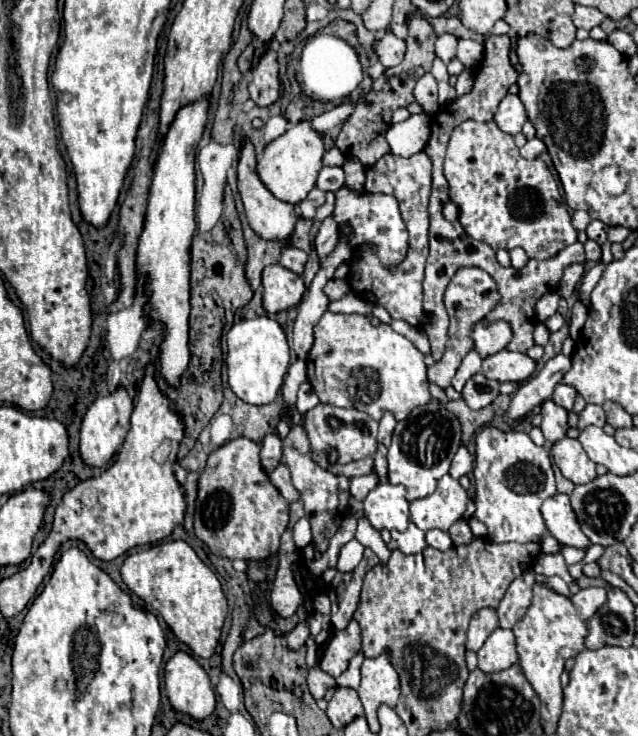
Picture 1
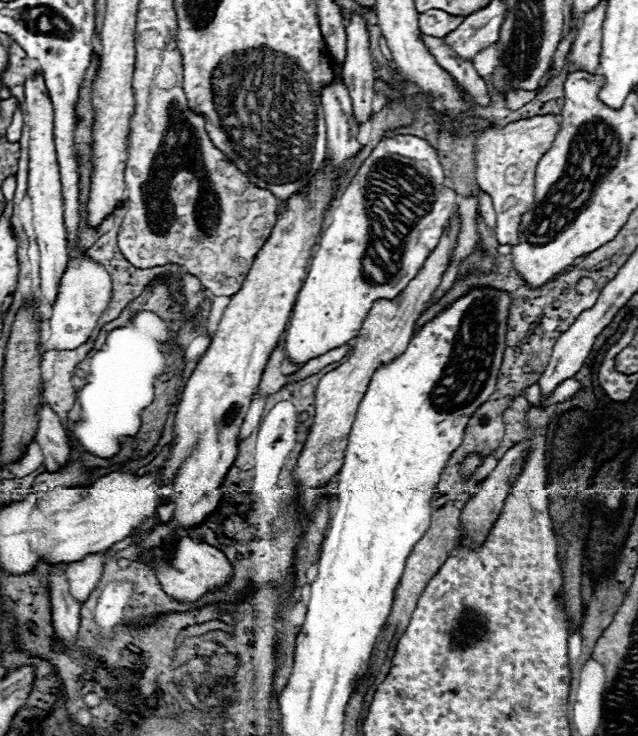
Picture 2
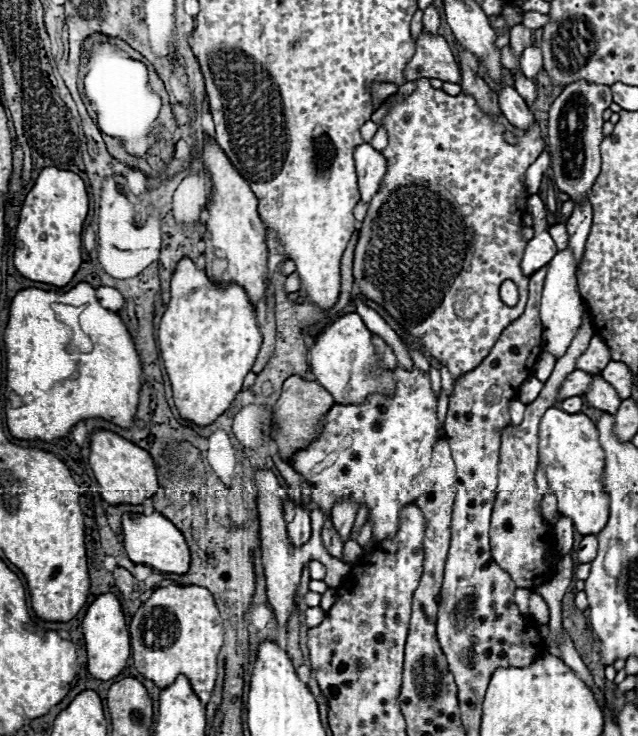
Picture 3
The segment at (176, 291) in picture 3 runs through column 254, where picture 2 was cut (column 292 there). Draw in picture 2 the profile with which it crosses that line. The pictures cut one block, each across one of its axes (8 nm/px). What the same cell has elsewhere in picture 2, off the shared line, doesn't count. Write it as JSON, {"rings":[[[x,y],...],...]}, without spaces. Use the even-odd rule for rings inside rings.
{"rings":[[[410,134],[382,138],[380,144],[372,150],[372,154],[364,160],[346,192],[336,200],[328,216],[328,224],[324,226],[324,232],[320,234],[318,244],[314,246],[308,276],[302,284],[302,290],[298,292],[290,316],[290,328],[286,328],[286,354],[294,362],[312,360],[316,356],[326,354],[332,348],[350,342],[358,334],[360,324],[372,308],[372,304],[376,300],[396,298],[408,286],[408,282],[420,272],[430,252],[438,246],[444,230],[450,224],[450,218],[458,212],[458,204],[456,192],[444,186],[442,168],[434,170],[430,166],[430,160],[438,160],[438,154],[422,138]]]}

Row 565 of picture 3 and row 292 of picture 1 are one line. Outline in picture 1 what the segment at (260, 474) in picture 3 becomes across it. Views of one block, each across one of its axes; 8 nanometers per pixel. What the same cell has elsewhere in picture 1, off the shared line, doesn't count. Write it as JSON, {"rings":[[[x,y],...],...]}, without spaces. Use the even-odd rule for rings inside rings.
{"rings":[[[280,264],[264,268],[262,284],[264,284],[264,310],[268,314],[276,314],[298,306],[306,292],[304,280],[298,274],[282,268]],[[332,279],[326,284],[324,292],[330,301],[336,300],[336,298],[342,298],[350,292],[350,284],[346,280]]]}

